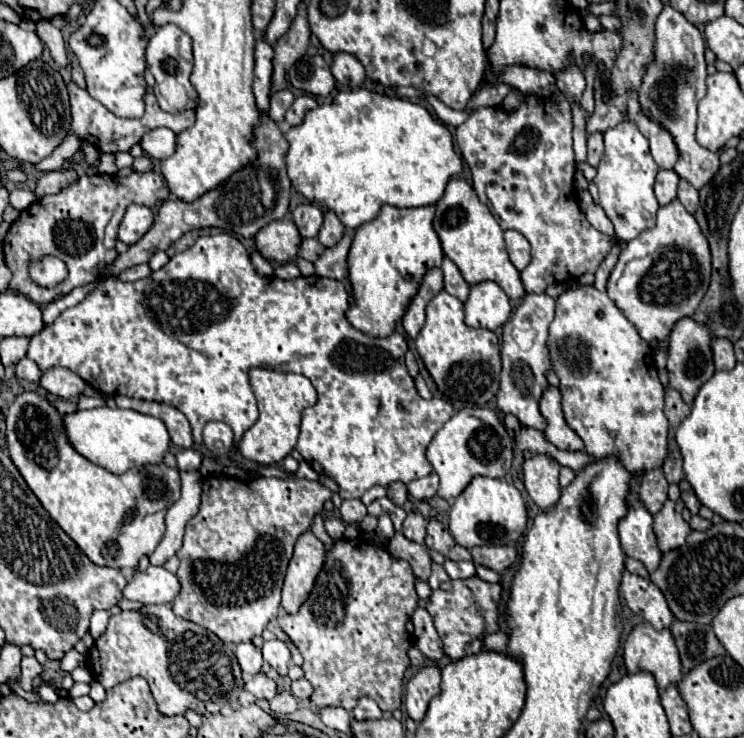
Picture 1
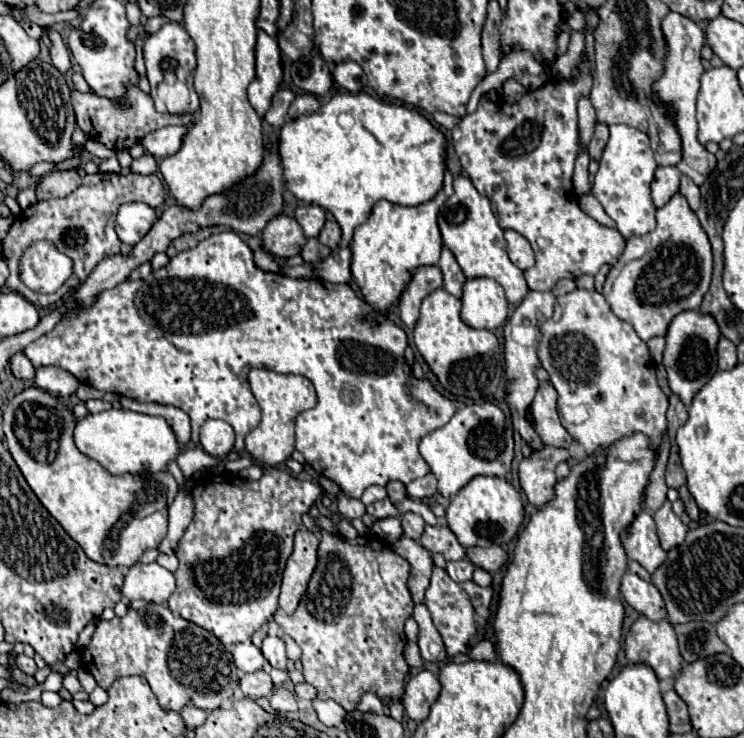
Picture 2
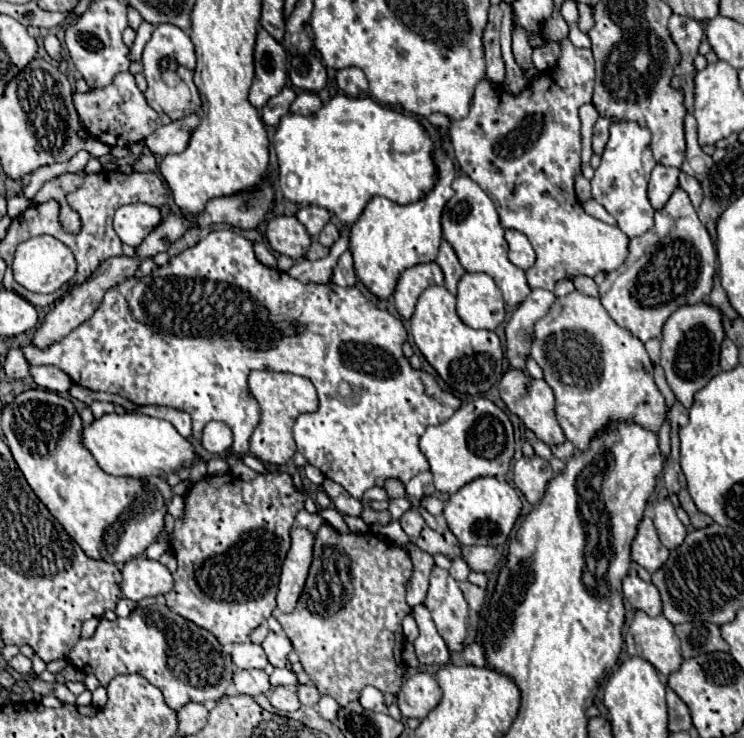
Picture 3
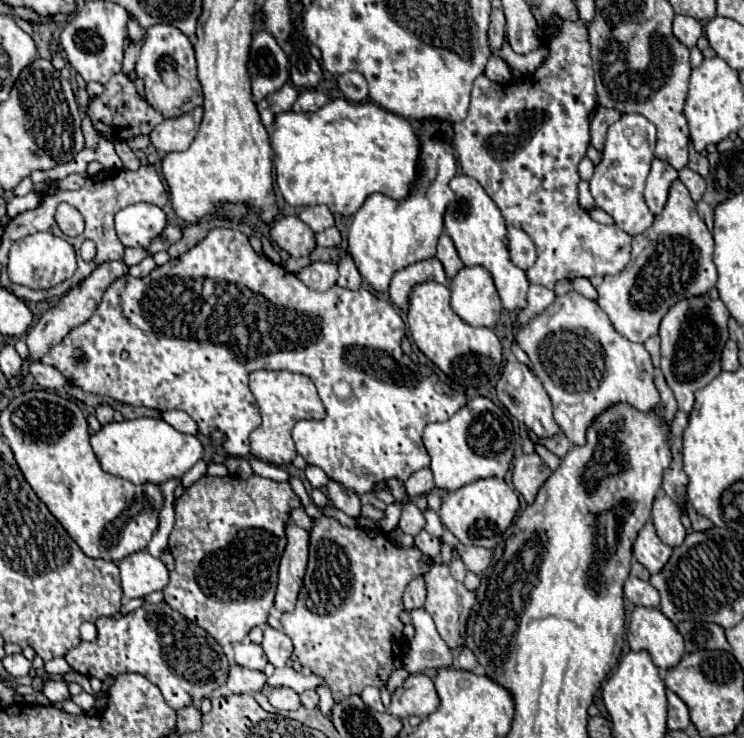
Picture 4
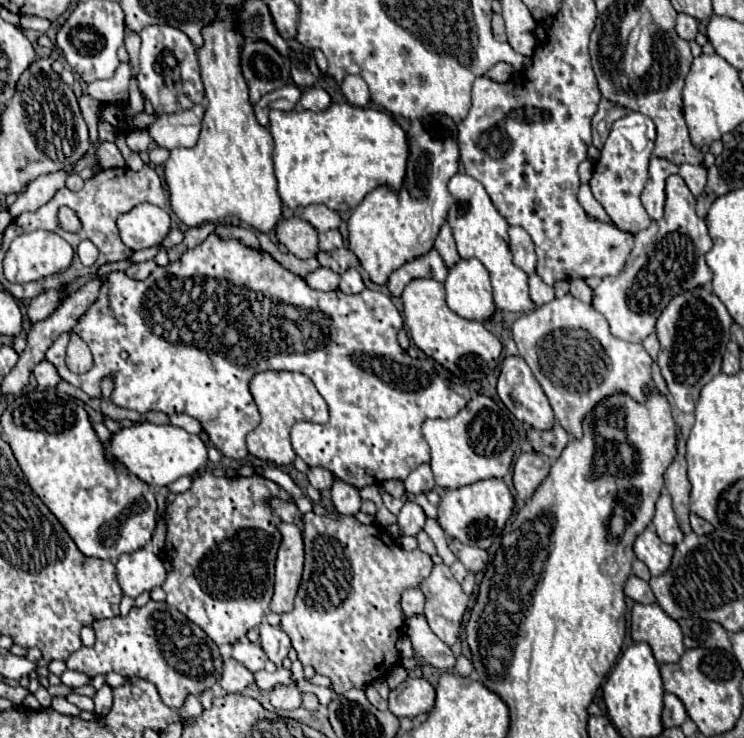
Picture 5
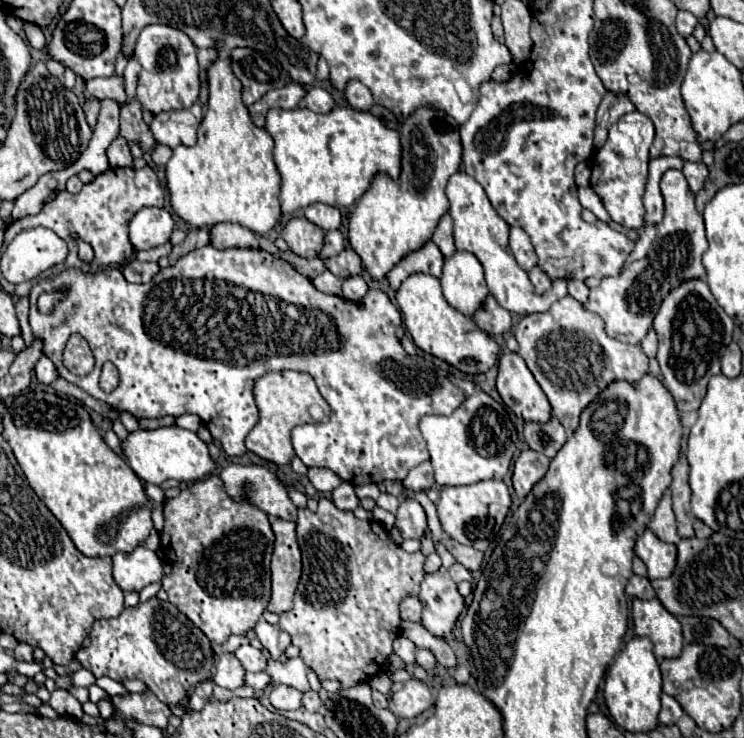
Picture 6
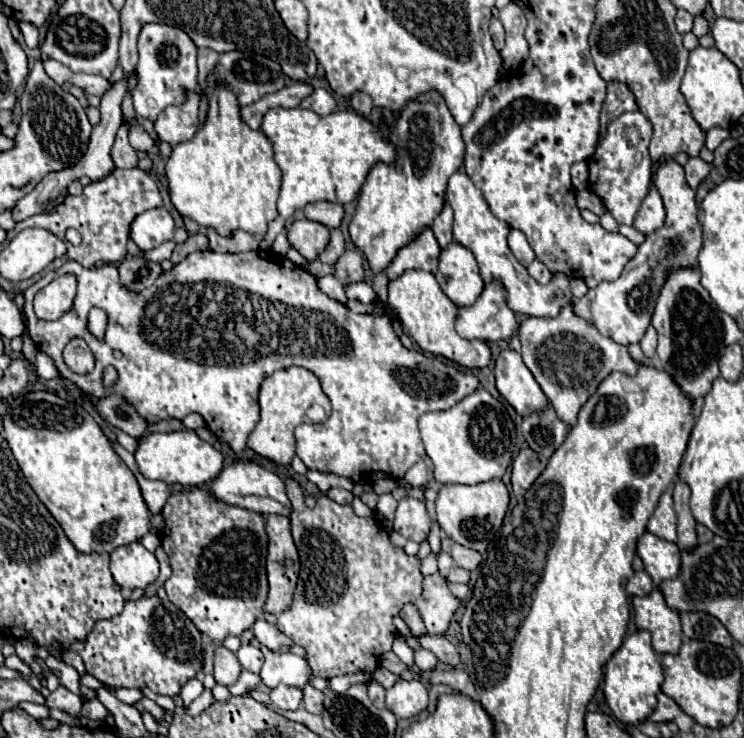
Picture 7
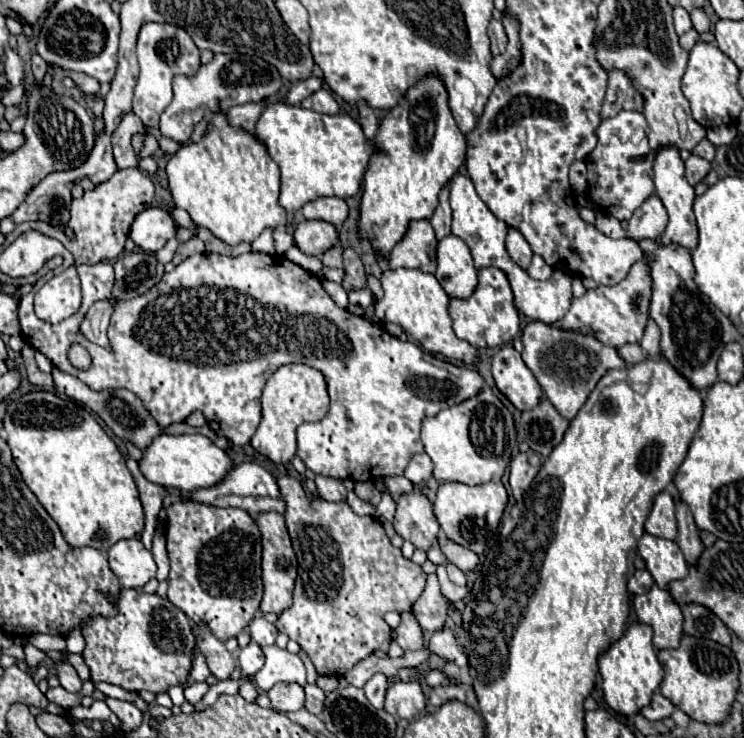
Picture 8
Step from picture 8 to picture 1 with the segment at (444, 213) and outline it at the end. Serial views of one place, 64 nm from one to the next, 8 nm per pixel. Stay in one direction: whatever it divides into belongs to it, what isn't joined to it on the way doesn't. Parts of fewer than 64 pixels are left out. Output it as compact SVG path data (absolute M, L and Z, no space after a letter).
M444 258L442 272L444 272L444 290L446 290L448 294L456 296L460 302L466 302L466 300L468 300L468 290L470 290L470 286L468 286L466 280L462 278L460 270L456 268L456 264L450 262L448 258Z

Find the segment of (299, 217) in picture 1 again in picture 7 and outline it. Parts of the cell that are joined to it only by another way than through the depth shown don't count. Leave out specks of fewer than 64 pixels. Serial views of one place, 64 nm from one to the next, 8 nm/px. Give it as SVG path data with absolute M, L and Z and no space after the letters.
M314 202L304 208L304 216L308 220L320 222L332 230L332 228L340 226L342 216L344 216L344 208L340 204L332 204L332 202Z

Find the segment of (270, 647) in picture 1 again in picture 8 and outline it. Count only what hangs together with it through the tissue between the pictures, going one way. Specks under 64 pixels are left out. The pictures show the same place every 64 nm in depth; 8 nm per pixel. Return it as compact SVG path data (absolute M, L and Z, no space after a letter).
M256 616L256 618L250 622L248 630L250 630L252 640L258 642L260 646L272 646L272 644L276 644L278 630L276 630L274 624L266 622L262 616Z

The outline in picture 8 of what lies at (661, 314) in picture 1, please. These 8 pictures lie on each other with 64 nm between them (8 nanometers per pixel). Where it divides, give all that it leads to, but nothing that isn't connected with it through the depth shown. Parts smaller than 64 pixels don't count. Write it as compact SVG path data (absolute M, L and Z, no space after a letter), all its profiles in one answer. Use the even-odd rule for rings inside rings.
M662 148L656 154L654 184L656 184L656 194L668 212L666 230L664 234L660 234L660 238L656 238L656 242L676 242L676 246L692 250L692 246L696 246L696 218L692 218L692 198L696 198L696 194L694 188L684 178L684 162L680 160L676 148ZM648 254L632 264L628 276L616 286L598 286L594 290L586 290L584 296L572 300L568 314L554 322L554 326L580 330L582 334L596 334L604 344L624 346L638 342L644 334L644 326L648 322L648 306L652 300L652 276L648 274Z

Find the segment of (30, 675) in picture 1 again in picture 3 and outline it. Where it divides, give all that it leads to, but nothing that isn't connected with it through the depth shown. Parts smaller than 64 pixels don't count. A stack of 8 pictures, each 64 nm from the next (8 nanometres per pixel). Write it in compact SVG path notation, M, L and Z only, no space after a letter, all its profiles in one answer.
M16 654L16 656L10 660L10 666L14 666L22 676L26 676L26 674L32 672L32 662L30 662L26 656L22 656L22 654Z

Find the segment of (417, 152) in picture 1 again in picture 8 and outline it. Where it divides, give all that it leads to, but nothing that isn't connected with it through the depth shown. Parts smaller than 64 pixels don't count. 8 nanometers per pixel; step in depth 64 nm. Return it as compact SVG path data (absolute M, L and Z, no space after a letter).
M284 102L266 104L266 110L256 124L256 136L268 146L272 160L280 166L280 206L288 214L322 196L336 194L336 198L352 198L360 190L372 154L378 150L374 142L366 140L362 126L352 116L326 116Z

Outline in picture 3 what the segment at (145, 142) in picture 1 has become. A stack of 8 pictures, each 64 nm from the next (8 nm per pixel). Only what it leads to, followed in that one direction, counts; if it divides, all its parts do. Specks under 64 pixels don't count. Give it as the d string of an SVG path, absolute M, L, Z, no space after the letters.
M188 116L182 120L170 122L166 126L160 126L158 130L154 130L144 142L154 156L178 154L188 146L190 132L196 128L196 124L198 124L196 116Z

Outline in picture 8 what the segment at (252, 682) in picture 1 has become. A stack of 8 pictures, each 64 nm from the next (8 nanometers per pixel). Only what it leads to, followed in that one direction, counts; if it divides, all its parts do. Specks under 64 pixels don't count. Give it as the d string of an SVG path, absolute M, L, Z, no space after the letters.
M192 624L192 628L194 628L194 634L196 634L196 648L206 656L210 672L218 680L228 680L230 674L236 668L236 656L230 654L226 650L226 646L210 634L206 624L198 624L198 626Z

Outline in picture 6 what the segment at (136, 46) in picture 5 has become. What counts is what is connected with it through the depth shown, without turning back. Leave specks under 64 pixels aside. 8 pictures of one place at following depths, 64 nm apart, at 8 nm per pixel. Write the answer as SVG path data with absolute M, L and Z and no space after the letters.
M132 56L132 58L128 60L126 70L124 70L124 78L126 78L126 96L128 96L126 102L130 102L132 96L134 96L134 92L136 92L136 82L138 82L138 74L140 74L140 70L142 70L142 66L140 66L138 58Z

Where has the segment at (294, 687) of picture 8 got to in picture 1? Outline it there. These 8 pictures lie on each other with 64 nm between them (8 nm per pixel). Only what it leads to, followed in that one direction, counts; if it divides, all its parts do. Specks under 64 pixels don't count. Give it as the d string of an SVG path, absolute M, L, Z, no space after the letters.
M280 692L276 698L270 700L270 710L278 718L282 718L282 716L286 716L290 712L296 712L296 708L298 708L298 702L296 702L296 698L290 692Z

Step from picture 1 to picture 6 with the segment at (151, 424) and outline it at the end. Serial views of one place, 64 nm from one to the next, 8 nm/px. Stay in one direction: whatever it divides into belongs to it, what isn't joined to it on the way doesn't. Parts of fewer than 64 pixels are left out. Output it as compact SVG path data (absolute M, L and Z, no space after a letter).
M164 426L156 430L134 430L128 432L126 440L120 442L122 454L128 466L136 472L140 480L146 484L164 484L166 480L182 480L182 482L196 482L210 476L216 468L216 462L210 458L208 446L198 438L198 434L178 428L178 426Z

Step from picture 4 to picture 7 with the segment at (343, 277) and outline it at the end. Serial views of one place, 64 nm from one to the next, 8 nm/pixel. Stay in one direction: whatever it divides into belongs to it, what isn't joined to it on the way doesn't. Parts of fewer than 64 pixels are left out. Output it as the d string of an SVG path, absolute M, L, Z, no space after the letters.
M352 282L352 286L346 286L348 300L360 300L362 304L370 304L376 298L376 292L366 282Z

